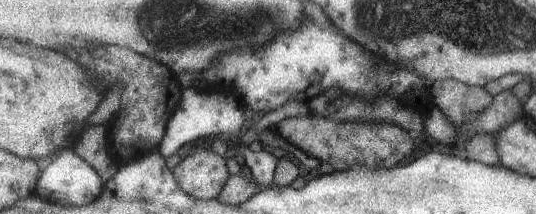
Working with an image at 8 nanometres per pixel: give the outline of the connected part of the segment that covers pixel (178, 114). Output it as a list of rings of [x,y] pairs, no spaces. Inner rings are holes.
[[[194,88],[182,90],[184,94],[181,95],[181,106],[177,108],[170,119],[170,126],[166,129],[164,140],[160,144],[158,150],[168,158],[172,154],[178,152],[178,148],[182,148],[186,142],[197,138],[204,138],[204,136],[214,136],[214,134],[228,134],[236,136],[242,126],[244,115],[242,106],[238,102],[238,96],[228,92],[196,92]]]

